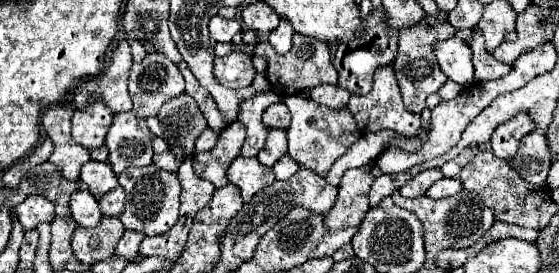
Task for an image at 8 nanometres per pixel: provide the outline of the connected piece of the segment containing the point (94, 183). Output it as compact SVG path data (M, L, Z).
M94 160L86 162L82 166L80 180L88 188L88 192L96 198L102 198L106 192L110 192L118 186L116 174L114 174L114 170L110 168L108 162L94 162Z

